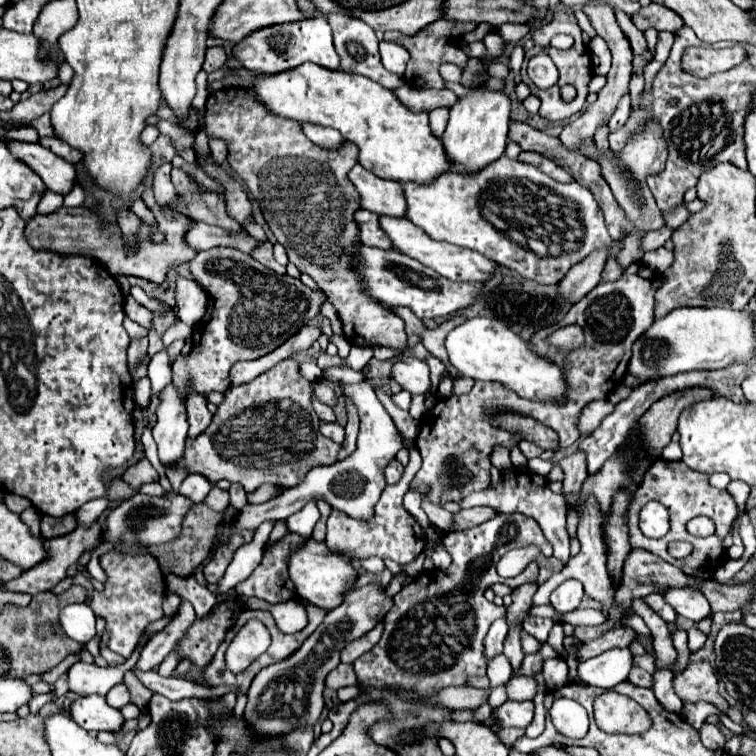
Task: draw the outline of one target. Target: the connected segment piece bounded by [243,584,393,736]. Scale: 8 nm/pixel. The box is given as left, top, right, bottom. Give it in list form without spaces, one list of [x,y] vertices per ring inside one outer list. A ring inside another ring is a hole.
[[[367,584],[363,588],[351,590],[345,596],[343,604],[331,610],[325,616],[325,620],[319,624],[319,628],[303,642],[299,652],[295,652],[283,662],[263,668],[255,676],[249,688],[249,700],[243,716],[247,724],[251,724],[255,732],[259,732],[259,736],[277,736],[299,726],[309,726],[309,724],[313,726],[321,718],[321,712],[325,706],[323,702],[325,676],[339,664],[341,650],[349,642],[373,630],[377,622],[381,622],[385,614],[391,610],[393,598],[389,598],[385,590],[387,588],[381,584]],[[285,694],[291,694],[293,702],[289,702]]]

